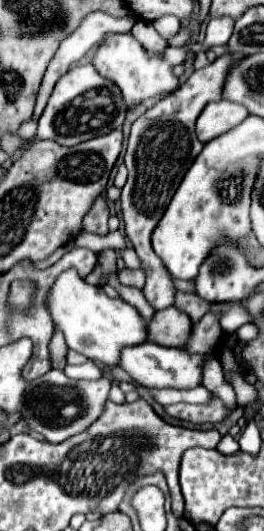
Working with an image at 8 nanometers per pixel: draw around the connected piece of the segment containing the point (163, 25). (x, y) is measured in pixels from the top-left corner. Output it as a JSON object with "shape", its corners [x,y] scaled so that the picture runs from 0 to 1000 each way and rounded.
{"shape":[[[617,30],[617,34],[587,38],[587,41],[580,41],[580,49],[587,49],[587,56],[595,56],[625,75],[640,75],[655,64],[670,64],[670,60],[678,60],[686,41],[678,41],[663,30]]]}

